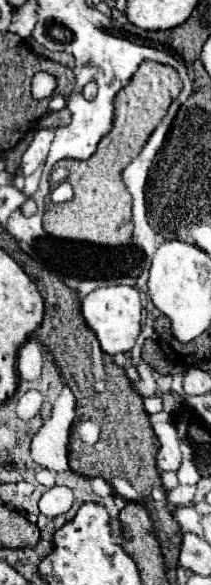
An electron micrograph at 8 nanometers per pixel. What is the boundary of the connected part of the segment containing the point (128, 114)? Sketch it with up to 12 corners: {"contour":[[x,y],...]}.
{"contour":[[143,61],[117,93],[113,129],[87,161],[59,161],[75,195],[49,205],[51,237],[131,242],[121,171],[183,83]]}

